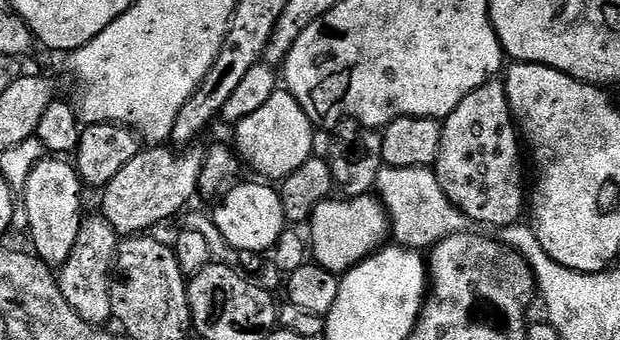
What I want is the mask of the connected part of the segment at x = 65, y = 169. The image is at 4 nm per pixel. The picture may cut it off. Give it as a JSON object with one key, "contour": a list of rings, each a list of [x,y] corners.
{"contour":[[[44,157],[34,164],[23,181],[23,209],[29,229],[32,252],[38,259],[50,265],[63,265],[72,258],[83,228],[81,211],[81,189],[83,183],[70,162],[59,157]]]}

